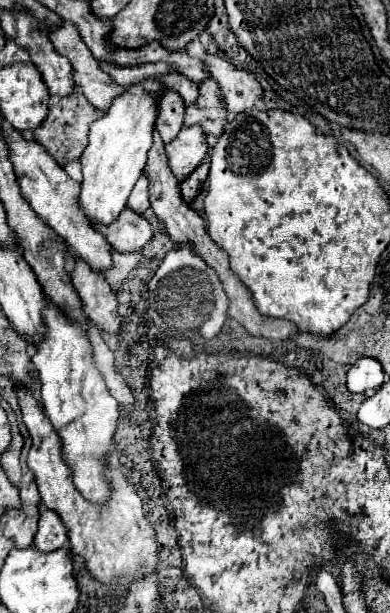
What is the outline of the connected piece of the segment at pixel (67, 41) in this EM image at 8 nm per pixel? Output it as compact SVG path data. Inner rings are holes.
M62 20L58 30L52 30L48 38L56 46L58 54L70 60L74 82L94 108L104 110L104 96L120 96L126 90L100 68L98 60L94 60L74 24Z

